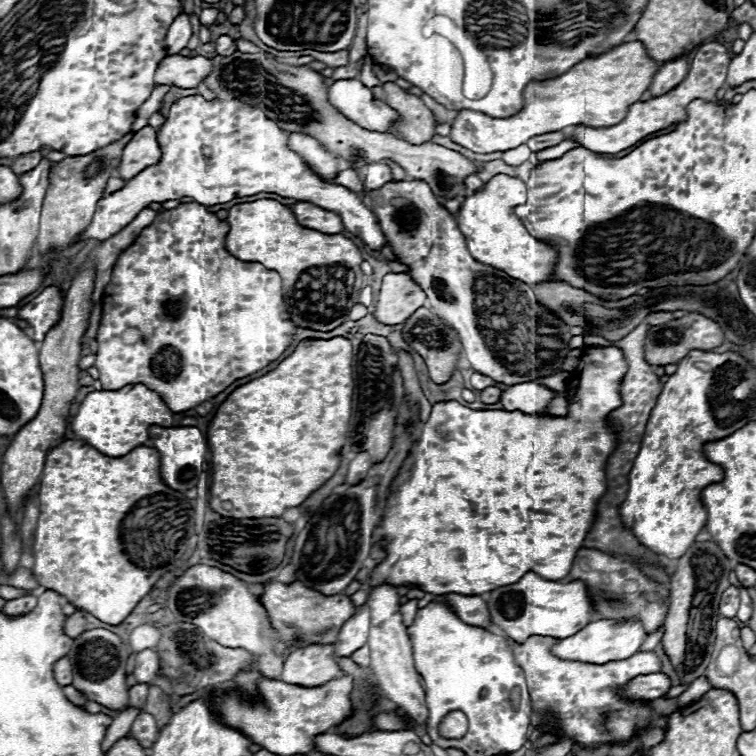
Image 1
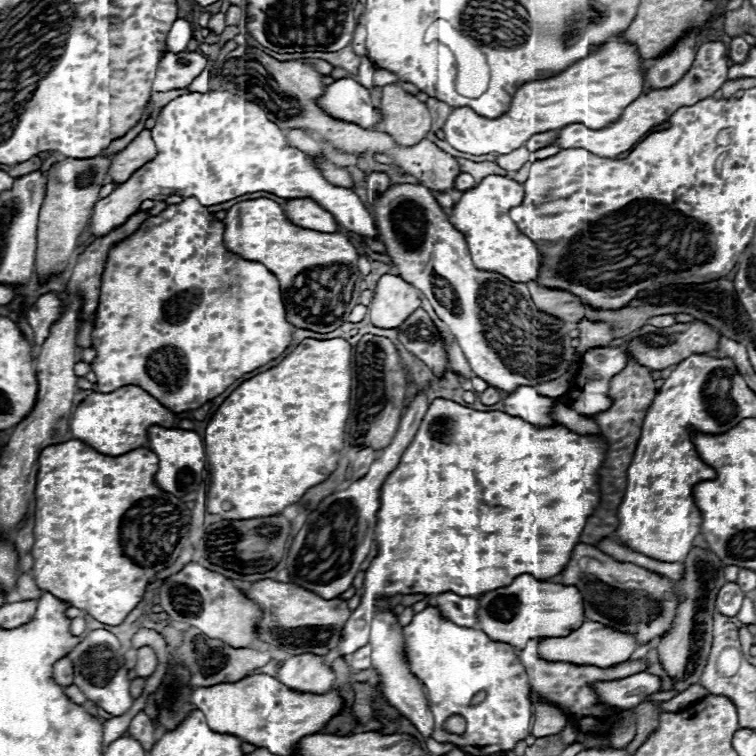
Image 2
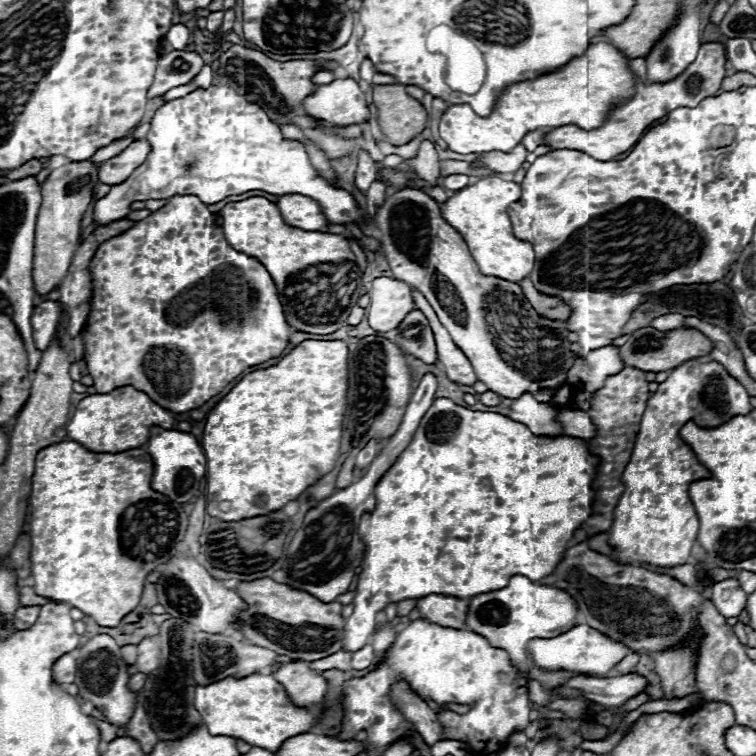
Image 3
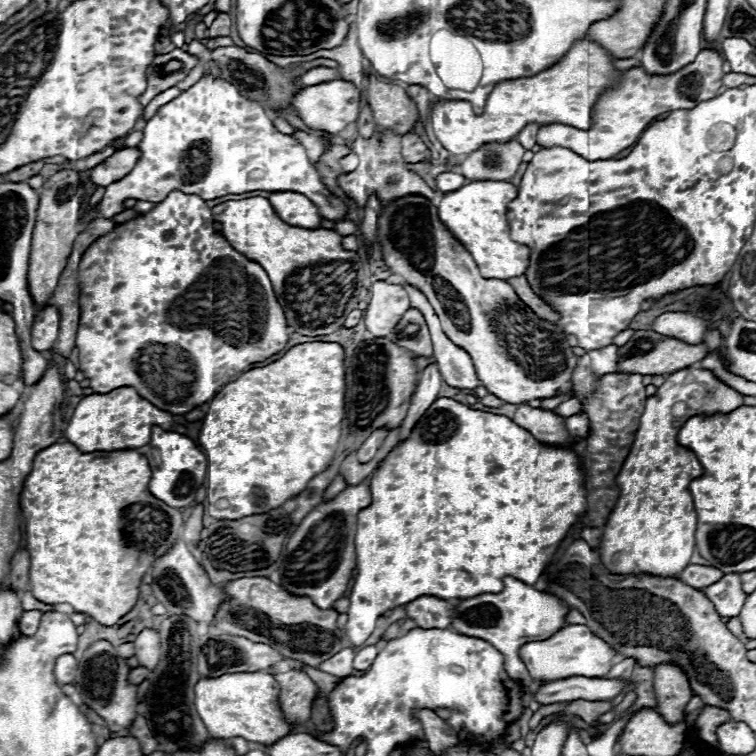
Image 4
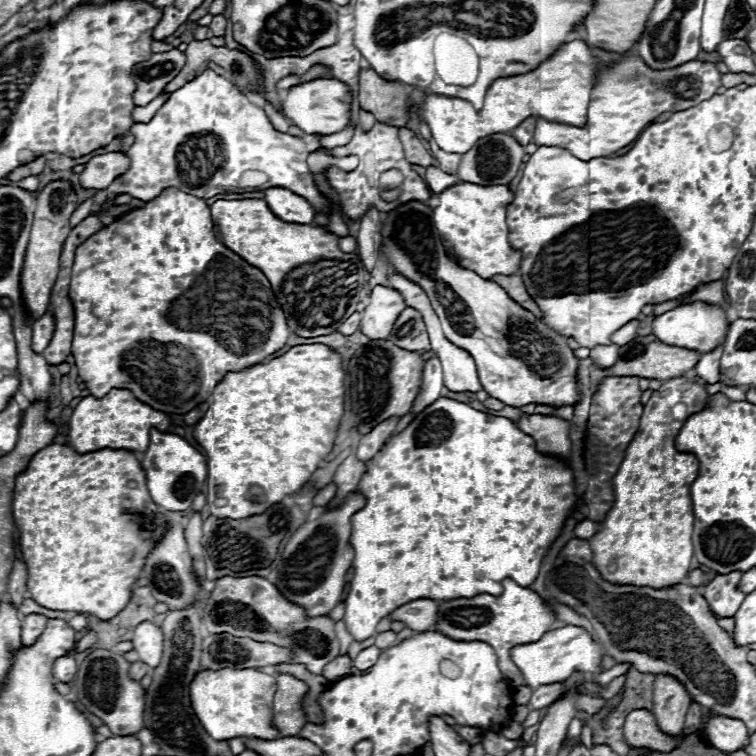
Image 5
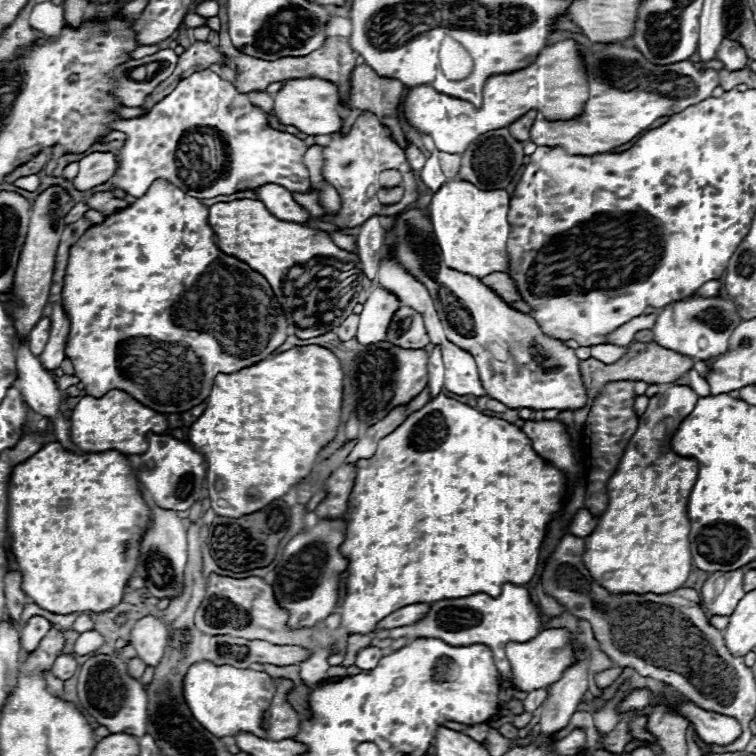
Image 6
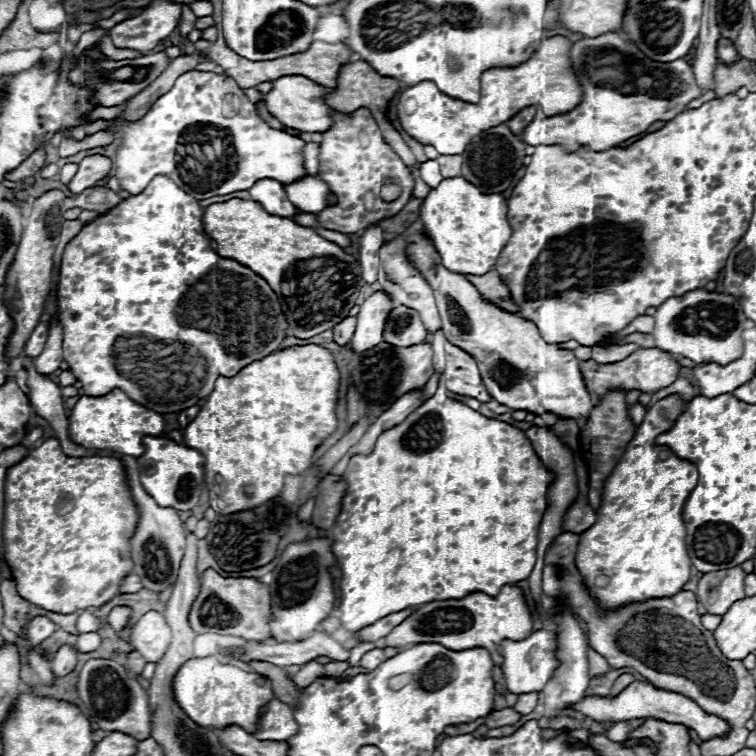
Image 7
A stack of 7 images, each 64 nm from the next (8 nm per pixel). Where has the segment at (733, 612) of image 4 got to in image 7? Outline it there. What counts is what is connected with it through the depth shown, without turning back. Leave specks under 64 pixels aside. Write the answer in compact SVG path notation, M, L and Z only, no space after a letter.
M742 568L704 574L696 588L698 602L708 614L724 616L736 600L744 598L744 576Z

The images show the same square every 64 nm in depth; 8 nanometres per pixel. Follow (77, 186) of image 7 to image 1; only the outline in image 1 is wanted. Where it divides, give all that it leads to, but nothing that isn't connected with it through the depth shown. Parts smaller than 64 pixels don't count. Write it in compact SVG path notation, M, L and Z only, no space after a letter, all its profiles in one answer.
M144 126L134 134L134 138L126 144L122 152L122 162L118 168L120 178L134 178L144 168L158 164L162 158L162 150L156 138L156 130L152 126Z

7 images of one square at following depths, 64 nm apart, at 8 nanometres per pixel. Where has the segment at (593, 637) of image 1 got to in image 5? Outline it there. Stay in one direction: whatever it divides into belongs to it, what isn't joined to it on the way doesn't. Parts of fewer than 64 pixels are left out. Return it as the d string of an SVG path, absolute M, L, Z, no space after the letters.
M564 626L556 628L552 632L546 632L538 642L520 644L512 648L512 660L516 660L516 666L520 668L526 684L536 690L540 684L554 684L570 678L574 672L584 672L588 676L600 674L602 670L602 656L604 648L594 642L588 634L588 630L580 626Z

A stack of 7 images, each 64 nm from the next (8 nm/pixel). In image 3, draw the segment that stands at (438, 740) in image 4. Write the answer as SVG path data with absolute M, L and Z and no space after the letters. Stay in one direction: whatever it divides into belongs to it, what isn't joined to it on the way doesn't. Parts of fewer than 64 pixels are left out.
M400 680L390 690L394 706L398 706L404 718L420 732L424 742L432 746L434 742L442 740L442 724L436 718L436 712L416 694L412 692L406 680Z

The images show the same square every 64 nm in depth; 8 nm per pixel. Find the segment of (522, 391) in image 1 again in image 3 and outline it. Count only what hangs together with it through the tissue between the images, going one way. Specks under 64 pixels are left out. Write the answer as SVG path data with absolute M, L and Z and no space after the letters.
M530 392L512 400L508 416L526 424L536 436L558 436L562 434L562 424L556 420L556 406L550 402L536 402Z

